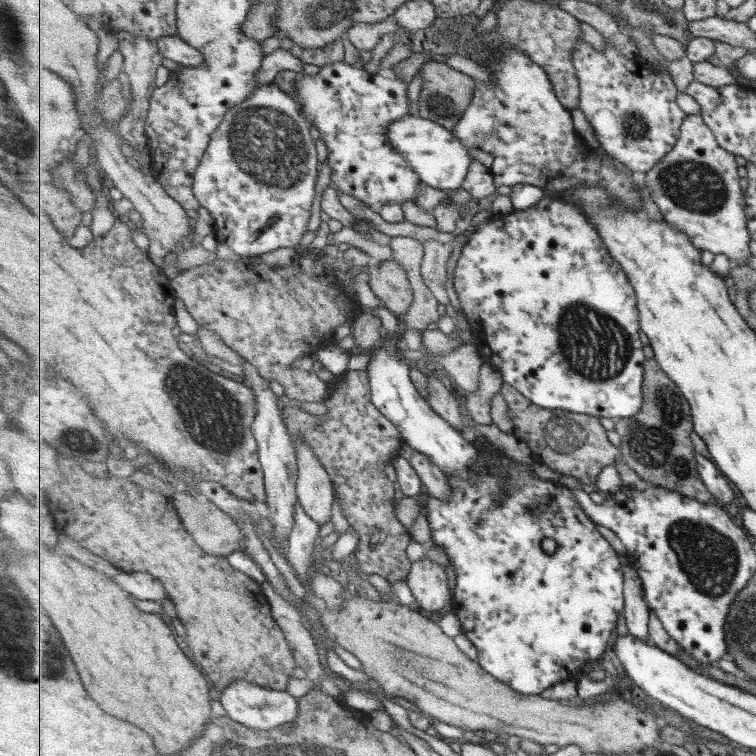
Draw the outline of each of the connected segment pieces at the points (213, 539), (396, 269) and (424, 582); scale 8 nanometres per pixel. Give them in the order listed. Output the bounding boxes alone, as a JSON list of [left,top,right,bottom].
[[173,493,245,556],[366,260,415,314],[406,556,454,616]]

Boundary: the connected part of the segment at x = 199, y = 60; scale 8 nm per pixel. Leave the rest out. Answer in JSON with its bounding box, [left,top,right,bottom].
[156,34,205,68]

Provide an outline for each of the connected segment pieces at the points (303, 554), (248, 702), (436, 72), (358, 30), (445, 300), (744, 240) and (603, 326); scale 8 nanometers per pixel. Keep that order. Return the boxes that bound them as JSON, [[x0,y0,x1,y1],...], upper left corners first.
[[288,502,321,582],[217,674,300,731],[417,61,477,130],[347,17,399,51],[421,239,453,305],[645,115,752,265],[453,196,648,420]]

